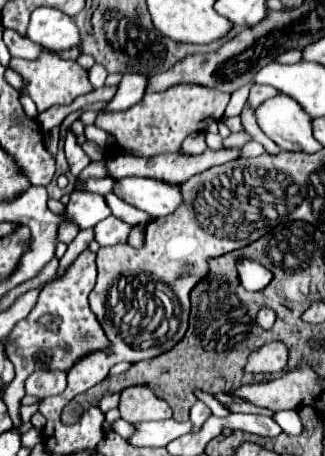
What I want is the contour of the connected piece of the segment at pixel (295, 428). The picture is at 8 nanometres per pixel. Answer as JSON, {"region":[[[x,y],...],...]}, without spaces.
{"region":[[[294,410],[276,412],[272,418],[274,418],[274,422],[276,422],[286,434],[296,436],[298,432],[302,432],[302,422],[298,420],[298,412],[294,412]]]}

